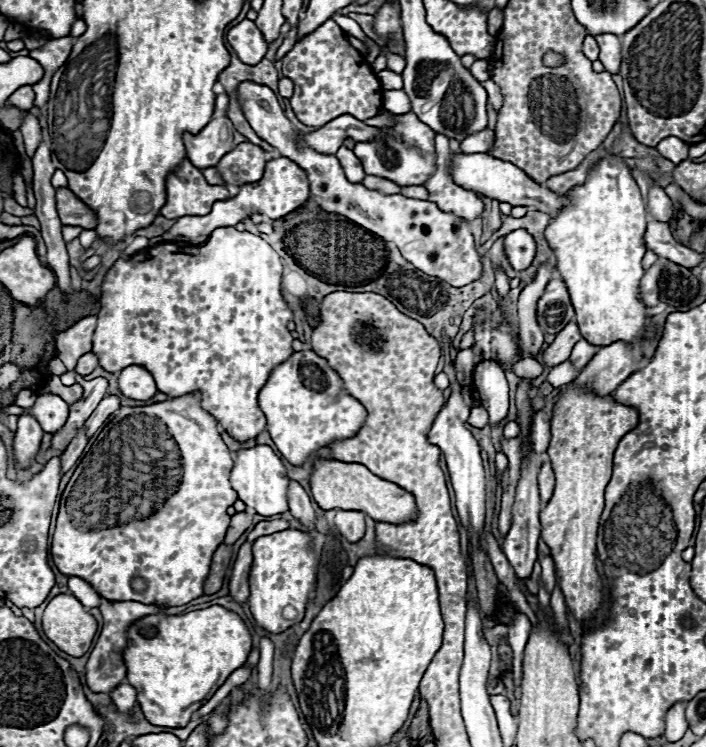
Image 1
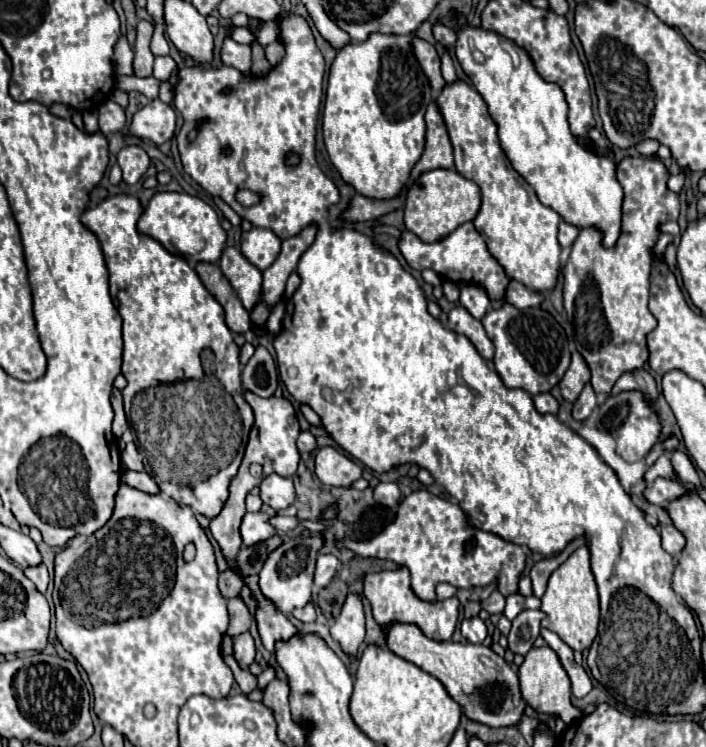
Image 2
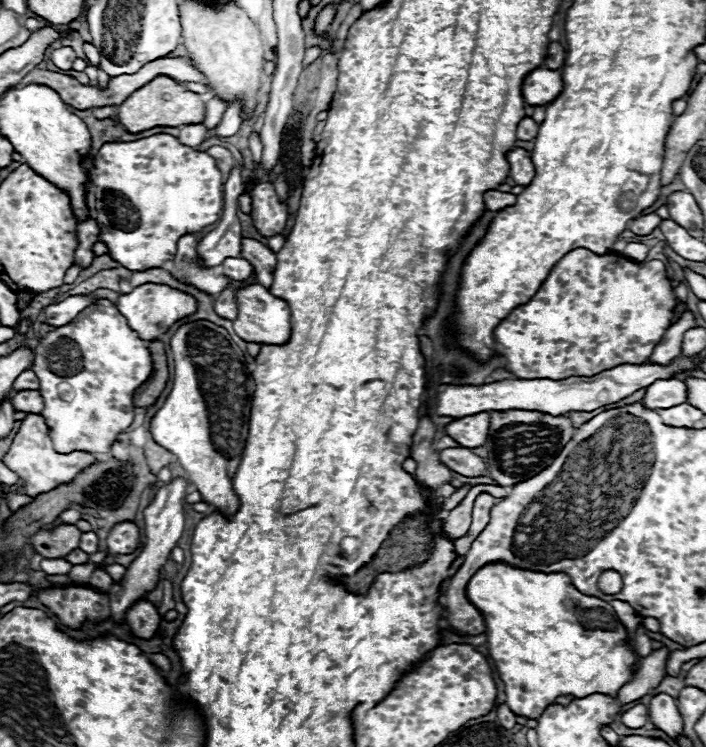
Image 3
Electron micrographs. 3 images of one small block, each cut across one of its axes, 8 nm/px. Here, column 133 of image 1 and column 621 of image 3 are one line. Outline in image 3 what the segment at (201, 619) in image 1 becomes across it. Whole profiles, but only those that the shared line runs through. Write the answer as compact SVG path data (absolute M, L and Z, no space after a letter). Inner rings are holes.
M486 564L466 584L466 598L482 612L488 636L488 654L504 682L506 704L516 716L538 718L548 704L562 694L584 698L594 692L616 696L618 688L632 680L636 654L628 646L628 634L612 606L596 596L586 596L574 588L562 572L530 572L510 564Z

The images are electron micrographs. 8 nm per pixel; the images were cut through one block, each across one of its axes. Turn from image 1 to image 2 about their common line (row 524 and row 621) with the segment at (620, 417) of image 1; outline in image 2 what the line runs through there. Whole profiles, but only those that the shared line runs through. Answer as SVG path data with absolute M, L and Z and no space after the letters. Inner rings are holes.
M588 546L576 548L566 562L562 562L550 576L546 594L542 596L542 608L546 616L542 626L556 632L572 650L590 648L596 632L598 632L598 590L594 582L594 574L590 570L590 550Z

